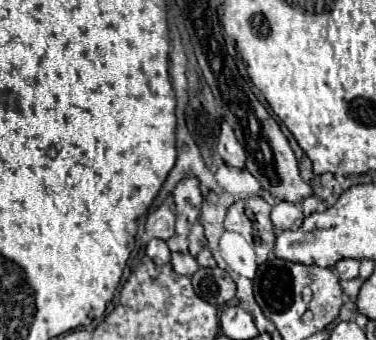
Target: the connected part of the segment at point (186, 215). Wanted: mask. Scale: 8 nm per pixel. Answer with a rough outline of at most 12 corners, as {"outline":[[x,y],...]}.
{"outline":[[192,175],[174,189],[176,235],[170,251],[188,251],[190,227],[202,207],[200,183]]}

